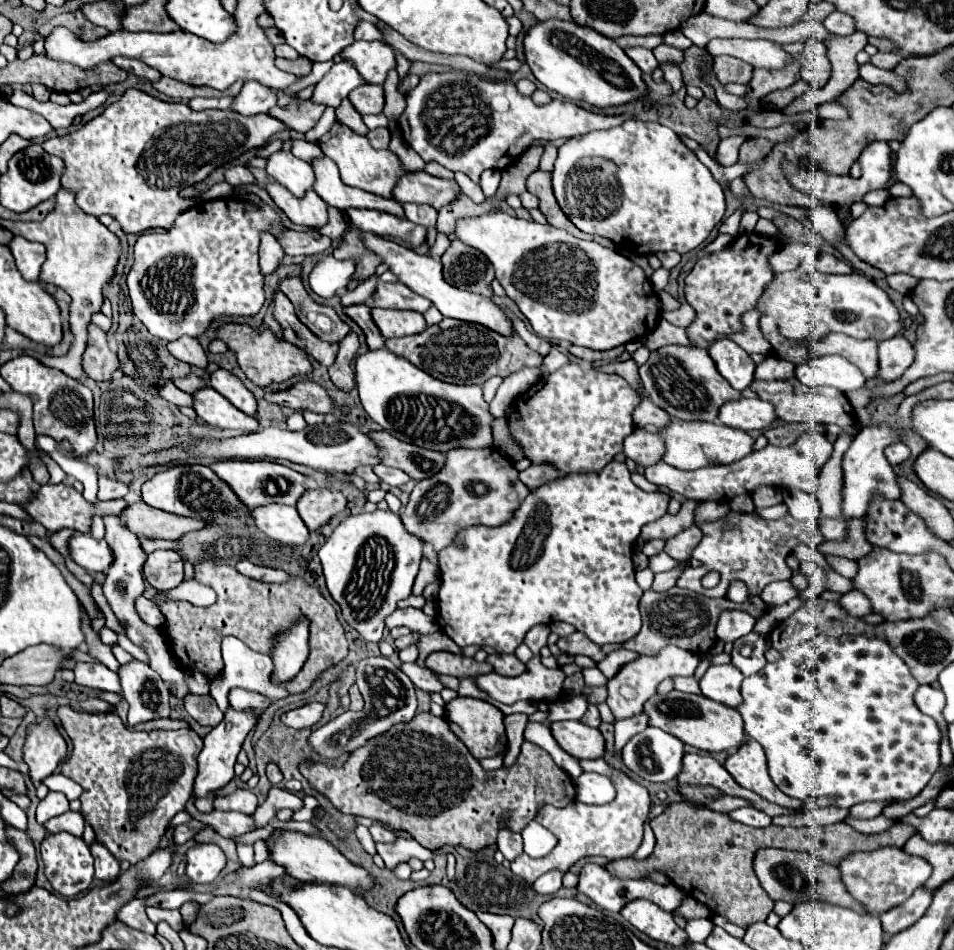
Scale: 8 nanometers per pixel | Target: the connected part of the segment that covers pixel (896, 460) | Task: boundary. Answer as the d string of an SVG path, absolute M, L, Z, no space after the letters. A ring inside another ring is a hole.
M902 441L890 443L884 453L886 453L886 459L888 459L892 465L900 465L902 461L906 461L906 459L910 457L910 449L908 449Z

